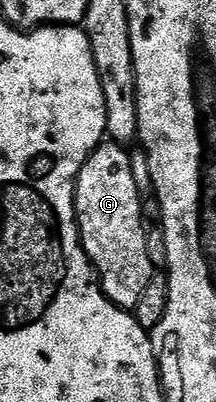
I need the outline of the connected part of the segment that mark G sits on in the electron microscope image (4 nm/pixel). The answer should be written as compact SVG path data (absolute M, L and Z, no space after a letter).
M102 141L89 154L77 178L77 232L81 235L81 247L99 276L101 290L115 306L126 309L139 305L155 274L147 255L147 223L142 216L142 204L130 152L122 144Z

